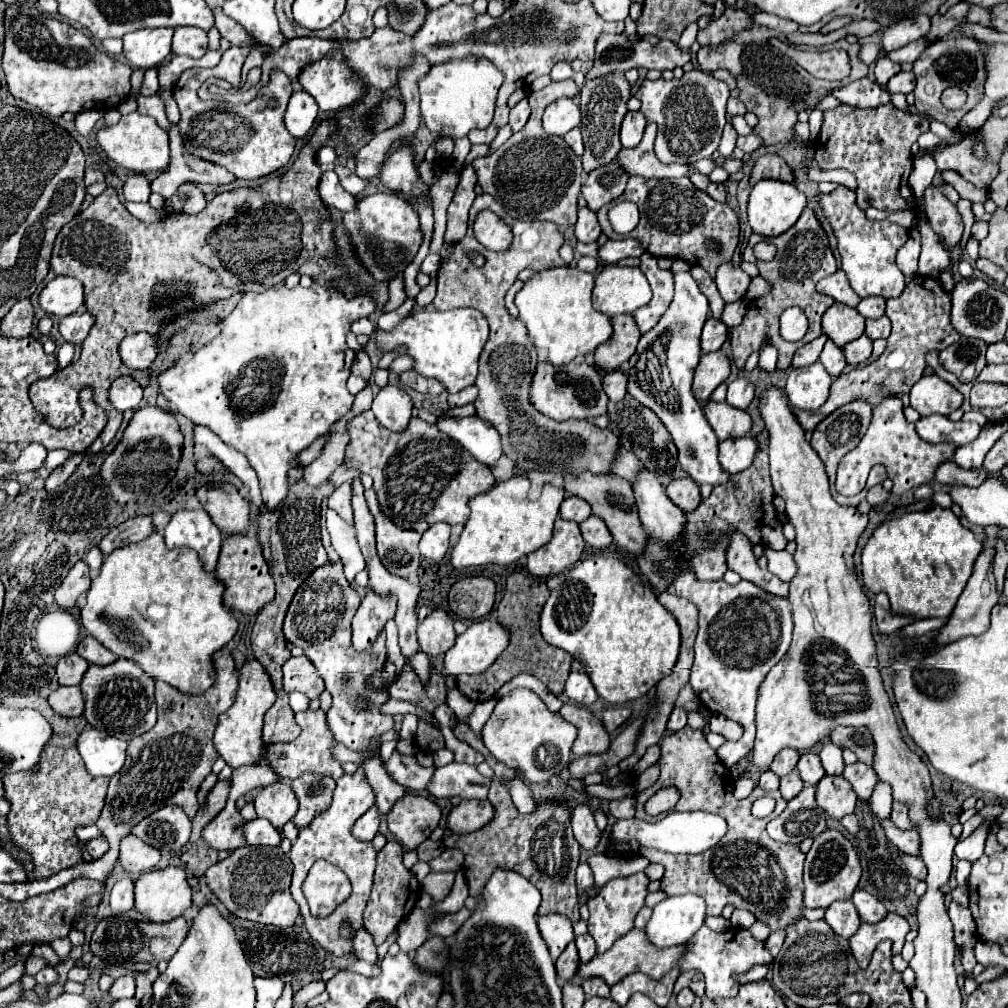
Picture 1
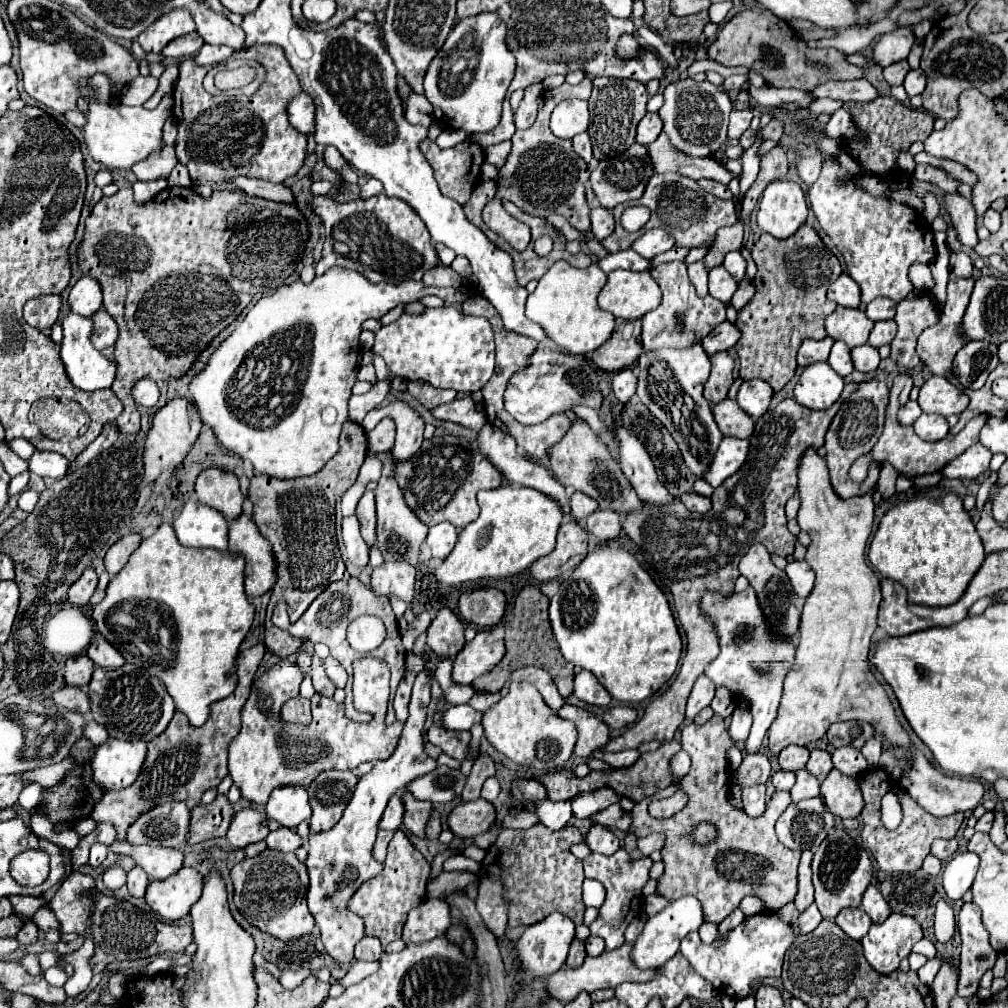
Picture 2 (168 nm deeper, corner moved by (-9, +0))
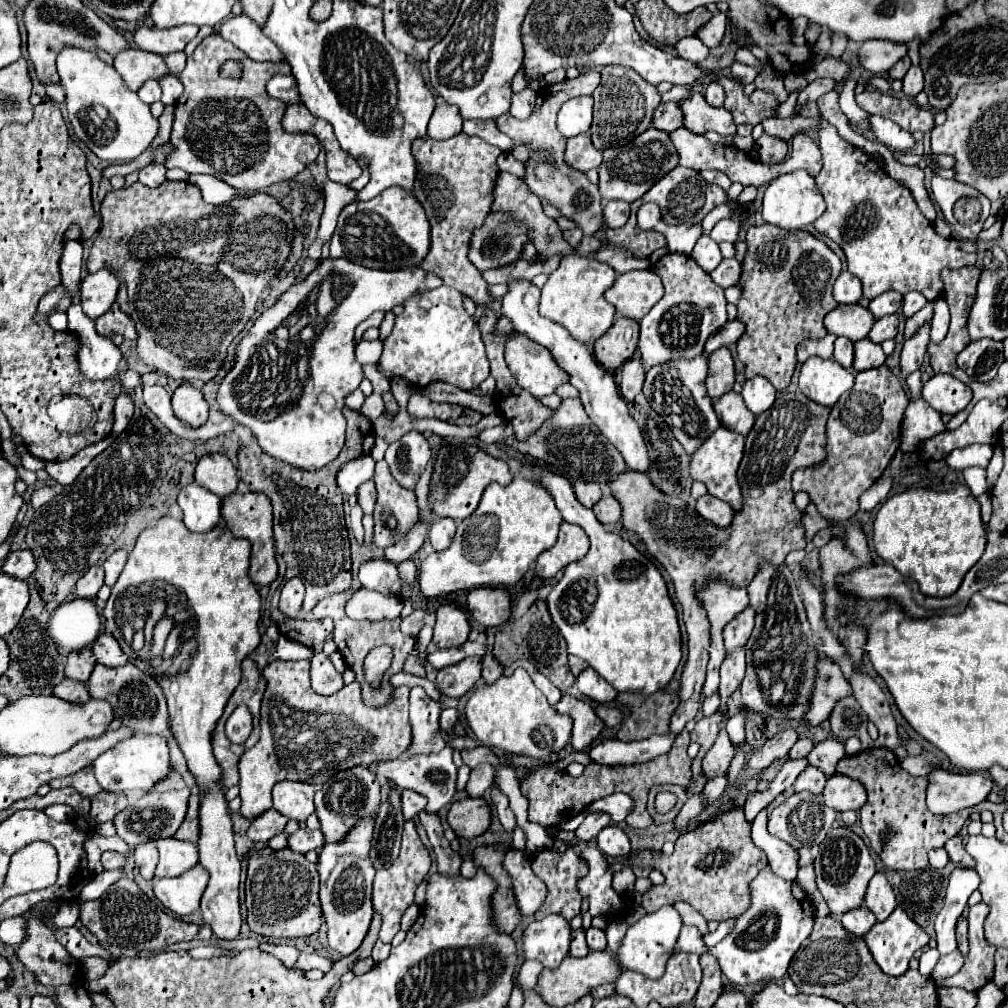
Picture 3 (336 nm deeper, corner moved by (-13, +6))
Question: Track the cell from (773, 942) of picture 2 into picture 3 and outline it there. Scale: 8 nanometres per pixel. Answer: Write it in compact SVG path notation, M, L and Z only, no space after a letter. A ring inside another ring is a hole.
M765 866L753 880L751 884L751 906L735 918L735 926L733 930L713 948L705 948L703 944L703 936L695 926L683 926L677 938L677 944L673 948L673 952L692 952L696 954L713 954L717 956L723 974L733 982L733 984L755 984L755 982L769 982L769 980L777 980L783 978L793 954L799 950L801 942L805 938L809 938L811 930L813 930L813 906L809 896L803 892L803 888L799 886L797 880L783 880L777 874L773 874L771 866ZM765 914L777 914L779 916L779 924L776 926L776 934L773 940L765 944L763 948L753 948L751 938L747 934L747 930L755 924L757 918L765 916Z

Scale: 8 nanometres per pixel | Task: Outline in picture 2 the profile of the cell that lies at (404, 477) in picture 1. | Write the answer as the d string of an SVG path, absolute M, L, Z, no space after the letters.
M453 434L423 440L419 452L403 462L395 460L391 450L387 454L391 456L395 480L405 496L407 506L427 526L435 526L439 522L451 522L457 528L467 526L479 516L479 506L475 500L477 492L499 488L503 480L499 470L489 460L485 460L477 446Z

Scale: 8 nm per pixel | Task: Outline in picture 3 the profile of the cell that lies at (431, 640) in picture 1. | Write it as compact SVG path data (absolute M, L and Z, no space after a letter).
M453 604L439 606L437 610L437 624L433 630L433 642L439 648L457 648L465 644L469 636L469 620L463 610Z

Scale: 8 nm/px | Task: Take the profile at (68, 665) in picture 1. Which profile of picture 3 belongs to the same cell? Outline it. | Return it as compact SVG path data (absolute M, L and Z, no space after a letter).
M89 648L71 652L69 658L67 658L67 664L65 664L65 676L71 678L71 680L87 682L95 664L97 664L97 660L95 660L95 656Z

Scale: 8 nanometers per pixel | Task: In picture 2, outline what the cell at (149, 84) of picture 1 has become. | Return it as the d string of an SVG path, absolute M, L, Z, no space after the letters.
M137 76L129 86L125 86L121 94L121 104L125 106L141 106L149 100L159 86L159 80L153 76Z

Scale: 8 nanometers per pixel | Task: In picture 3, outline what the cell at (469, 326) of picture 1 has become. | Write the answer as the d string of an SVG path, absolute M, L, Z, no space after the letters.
M439 286L435 290L429 290L427 292L429 304L431 304L429 310L419 308L419 298L421 298L421 294L415 294L403 302L405 310L395 318L393 332L383 342L383 354L381 354L379 364L387 372L393 372L395 376L401 376L407 382L411 382L415 388L425 388L429 382L435 382L435 380L453 384L463 390L479 388L479 384L489 376L489 360L485 356L485 346L481 340L479 326L463 308L463 294L449 286Z

